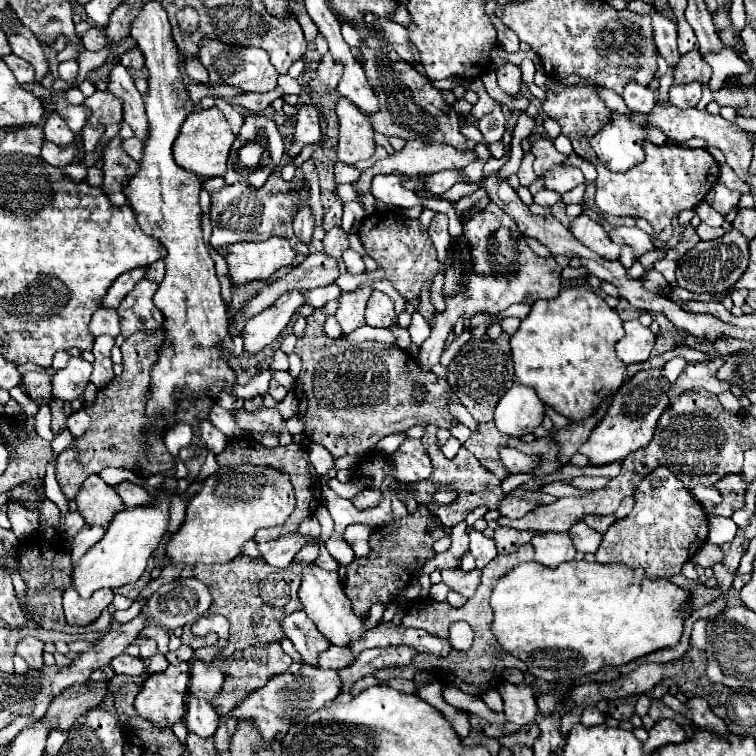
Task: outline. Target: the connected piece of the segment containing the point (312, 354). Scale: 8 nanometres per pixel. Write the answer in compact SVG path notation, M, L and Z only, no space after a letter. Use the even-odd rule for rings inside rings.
M331 305L323 309L315 309L307 317L307 329L305 335L297 339L295 353L301 357L303 367L295 383L295 395L299 397L299 409L297 417L303 423L303 435L311 443L323 445L335 459L345 455L365 455L369 453L379 439L385 435L405 431L413 425L437 425L437 427L451 427L455 419L451 417L447 409L447 381L439 379L437 375L421 373L421 367L417 365L417 359L413 361L409 351L403 351L397 345L385 345L385 343L363 343L363 345L349 345L349 343L331 343L331 339L323 333L323 323L329 315ZM413 385L421 385L421 391L425 393L425 401L413 401Z

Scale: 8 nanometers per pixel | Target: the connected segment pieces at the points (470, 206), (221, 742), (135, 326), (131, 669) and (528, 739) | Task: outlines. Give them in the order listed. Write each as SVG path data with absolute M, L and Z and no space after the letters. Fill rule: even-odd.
M477 189L473 195L467 195L463 199L459 199L455 203L455 209L457 209L457 215L459 219L465 223L465 219L469 219L473 213L481 211L485 207L485 203L489 203L489 197L483 189Z
M227 717L225 721L219 723L219 727L217 727L217 731L215 731L217 755L229 749L229 739L231 739L231 735L233 735L233 731L235 731L235 725L237 725L237 719L233 719L233 717Z
M141 279L135 289L121 301L121 335L131 337L143 329L159 329L163 325L163 313L153 305L153 295L159 283Z
M121 653L117 657L113 657L109 661L109 667L115 673L123 673L123 675L141 675L145 671L145 665L141 663L139 657L131 657L127 653Z
M535 723L531 725L525 725L521 727L515 735L505 735L505 737L499 737L499 743L507 749L511 749L513 745L525 745L525 747L531 747L535 743L535 739L539 737L539 729Z

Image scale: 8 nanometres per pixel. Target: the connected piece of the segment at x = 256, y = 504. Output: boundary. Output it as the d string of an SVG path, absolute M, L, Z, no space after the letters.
M241 465L235 469L223 467L207 477L201 491L191 497L183 525L171 535L165 547L165 561L169 565L227 563L239 555L241 545L253 539L259 529L283 525L293 509L295 495L285 473L253 465Z

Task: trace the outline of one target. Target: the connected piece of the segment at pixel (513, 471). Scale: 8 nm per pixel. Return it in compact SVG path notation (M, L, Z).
M501 447L501 463L505 465L509 475L521 475L521 473L533 473L537 465L541 465L541 457L537 455L525 455L515 447Z

